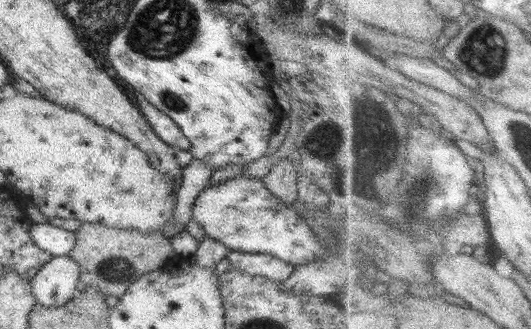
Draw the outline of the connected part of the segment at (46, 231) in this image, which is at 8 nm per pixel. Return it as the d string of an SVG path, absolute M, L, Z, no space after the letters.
M32 223L29 233L39 249L53 256L67 256L73 249L76 237L74 231L48 223Z

